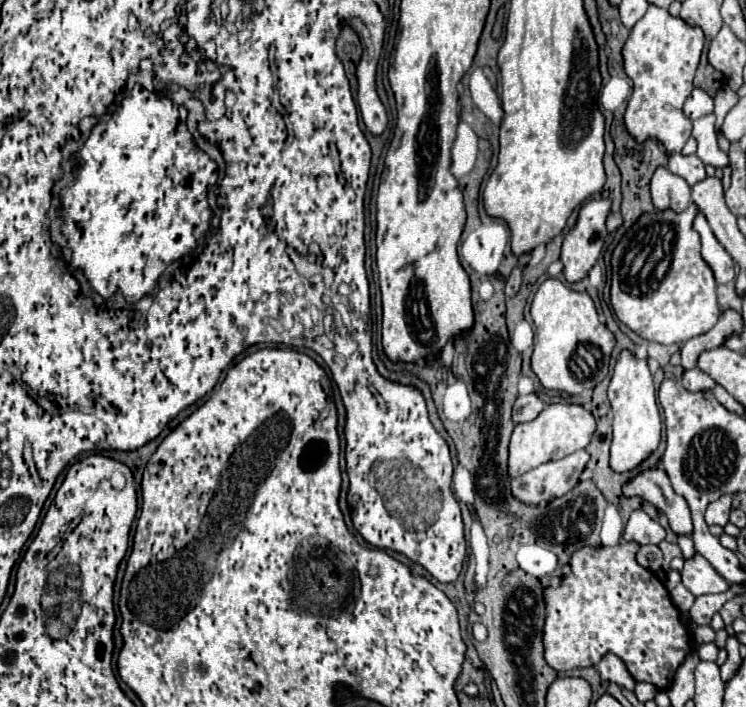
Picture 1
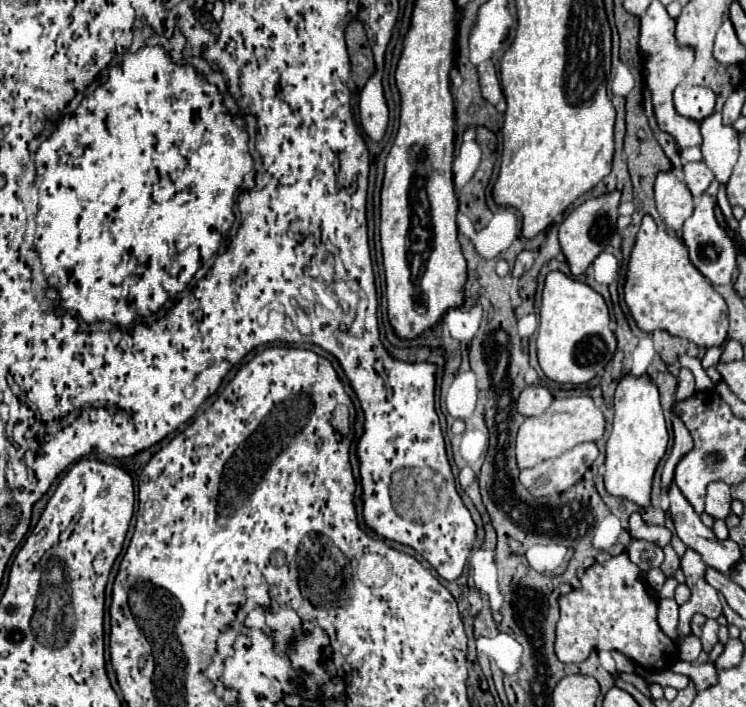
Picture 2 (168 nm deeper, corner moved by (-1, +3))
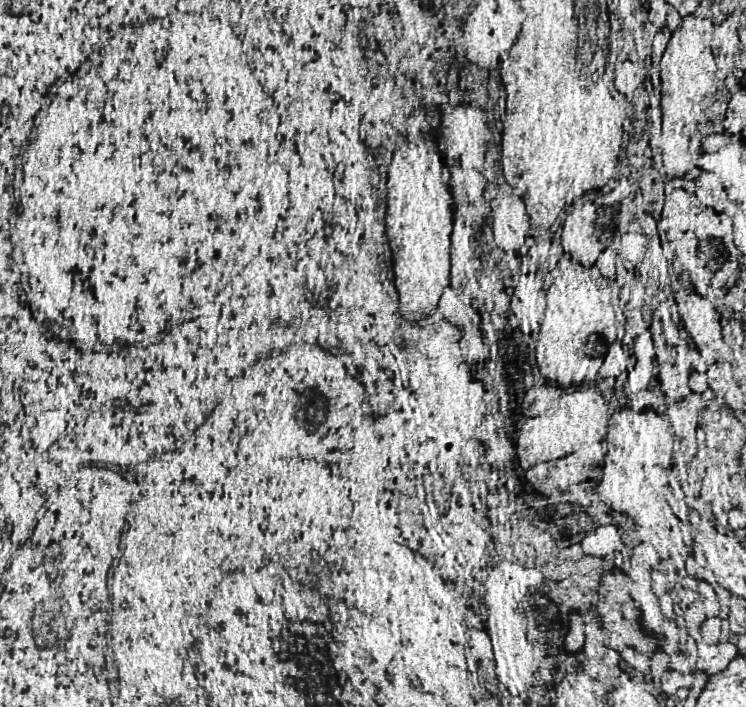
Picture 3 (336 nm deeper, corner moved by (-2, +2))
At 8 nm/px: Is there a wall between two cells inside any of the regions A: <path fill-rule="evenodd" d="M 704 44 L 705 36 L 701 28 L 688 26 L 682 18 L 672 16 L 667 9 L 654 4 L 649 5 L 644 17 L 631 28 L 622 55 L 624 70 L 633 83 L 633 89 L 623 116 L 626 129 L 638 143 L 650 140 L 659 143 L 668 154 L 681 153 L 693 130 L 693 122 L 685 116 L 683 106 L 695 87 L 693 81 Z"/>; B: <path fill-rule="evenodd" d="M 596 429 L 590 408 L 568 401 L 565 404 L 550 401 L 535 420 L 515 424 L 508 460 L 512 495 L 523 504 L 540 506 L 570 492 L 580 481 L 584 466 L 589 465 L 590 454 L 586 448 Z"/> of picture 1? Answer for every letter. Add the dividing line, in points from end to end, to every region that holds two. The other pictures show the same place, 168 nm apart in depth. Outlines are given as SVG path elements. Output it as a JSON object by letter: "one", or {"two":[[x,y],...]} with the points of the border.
{"A":"one","B":{"two":[[585,449],[578,449],[564,457],[540,463],[511,479]]}}

